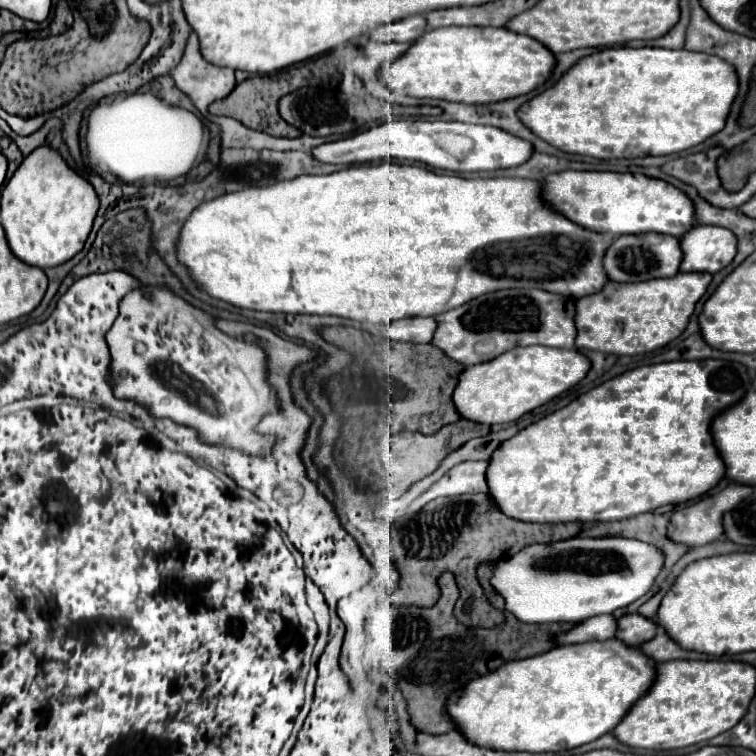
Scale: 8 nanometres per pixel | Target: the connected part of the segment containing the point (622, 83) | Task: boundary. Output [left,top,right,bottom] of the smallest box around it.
[519,48,739,160]

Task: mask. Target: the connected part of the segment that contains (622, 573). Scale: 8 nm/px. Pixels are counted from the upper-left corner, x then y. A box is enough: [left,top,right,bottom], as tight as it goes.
[491,538,665,622]

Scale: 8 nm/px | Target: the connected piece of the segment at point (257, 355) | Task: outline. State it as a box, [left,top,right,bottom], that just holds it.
[105,286,279,456]

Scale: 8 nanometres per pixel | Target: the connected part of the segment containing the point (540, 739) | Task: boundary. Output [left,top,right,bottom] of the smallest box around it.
[447,638,657,752]

